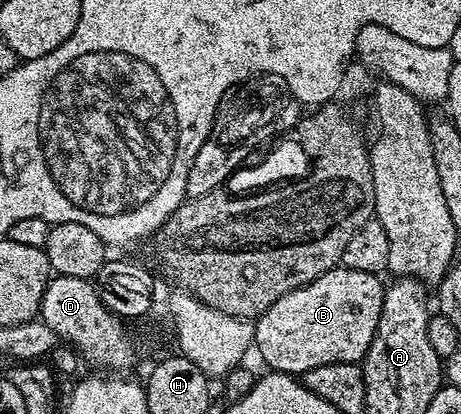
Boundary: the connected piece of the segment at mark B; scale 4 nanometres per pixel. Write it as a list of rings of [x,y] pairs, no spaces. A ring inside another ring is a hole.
[[[335,268],[324,272],[306,286],[280,296],[280,300],[276,300],[276,304],[272,304],[272,308],[268,308],[268,312],[261,314],[253,323],[253,345],[256,352],[258,350],[259,356],[270,365],[267,367],[271,371],[295,376],[304,375],[312,368],[320,368],[320,364],[361,363],[380,324],[380,308],[384,293],[384,282],[380,279],[382,278],[378,274]]]

